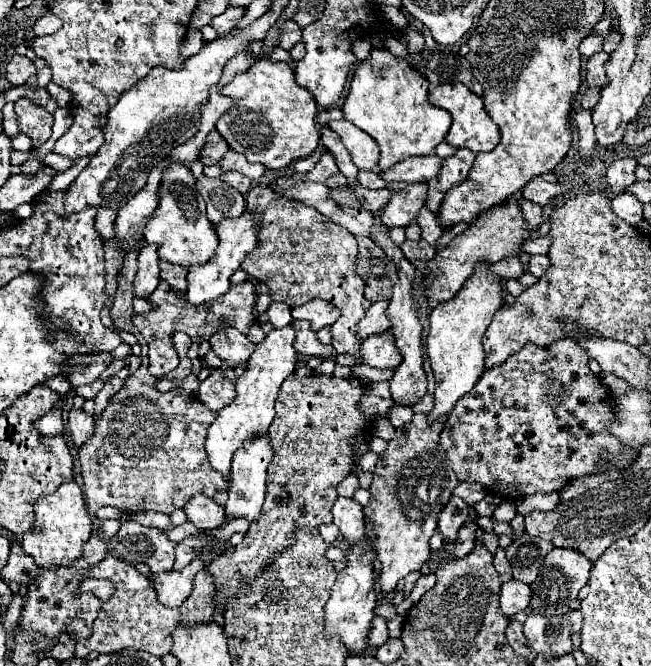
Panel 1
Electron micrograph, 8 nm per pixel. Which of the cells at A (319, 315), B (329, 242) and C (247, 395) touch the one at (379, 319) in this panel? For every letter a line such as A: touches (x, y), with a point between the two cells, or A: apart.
A: apart
B: touches (356, 326)
C: apart

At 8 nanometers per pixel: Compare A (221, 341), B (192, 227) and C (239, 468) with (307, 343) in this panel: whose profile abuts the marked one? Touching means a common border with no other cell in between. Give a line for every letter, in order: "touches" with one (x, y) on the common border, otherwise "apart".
A: apart
B: apart
C: apart

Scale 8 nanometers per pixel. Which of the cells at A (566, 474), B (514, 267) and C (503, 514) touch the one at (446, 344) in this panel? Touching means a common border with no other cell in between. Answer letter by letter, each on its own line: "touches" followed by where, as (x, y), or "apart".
A: touches (466, 394)
B: touches (497, 273)
C: apart

